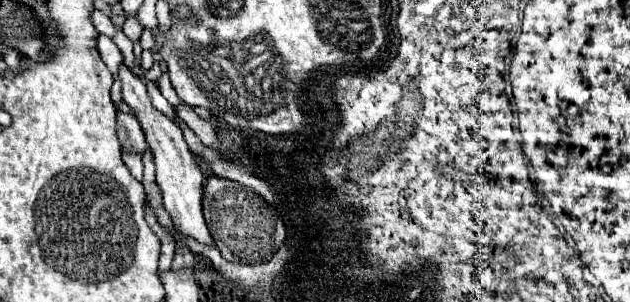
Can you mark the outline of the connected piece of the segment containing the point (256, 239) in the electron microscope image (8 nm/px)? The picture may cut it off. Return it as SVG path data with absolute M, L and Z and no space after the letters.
M211 177L205 187L203 213L211 237L227 261L241 265L265 263L285 241L285 227L277 215L277 209L271 207L259 193L235 181Z

